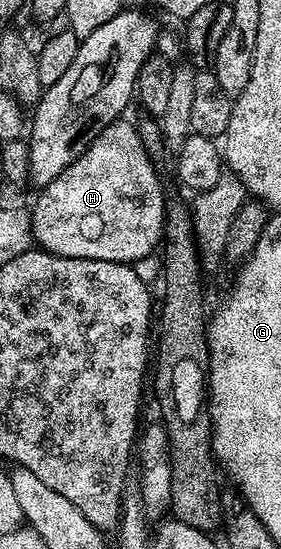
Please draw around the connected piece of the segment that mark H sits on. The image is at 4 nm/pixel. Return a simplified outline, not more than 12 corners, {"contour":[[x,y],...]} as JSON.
{"contour":[[108,124],[29,211],[65,258],[138,264],[167,199],[137,125]]}

